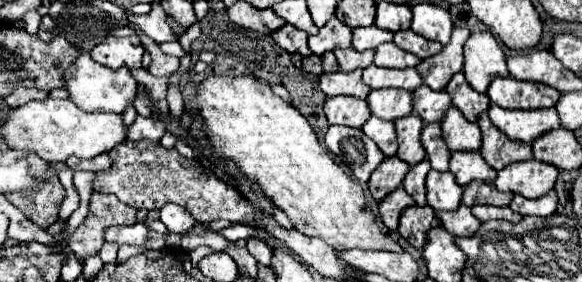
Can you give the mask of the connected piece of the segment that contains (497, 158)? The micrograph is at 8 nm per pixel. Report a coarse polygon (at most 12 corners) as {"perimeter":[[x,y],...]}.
{"perimeter":[[479,116],[481,156],[501,170],[511,162],[531,160],[531,144],[507,138]]}

